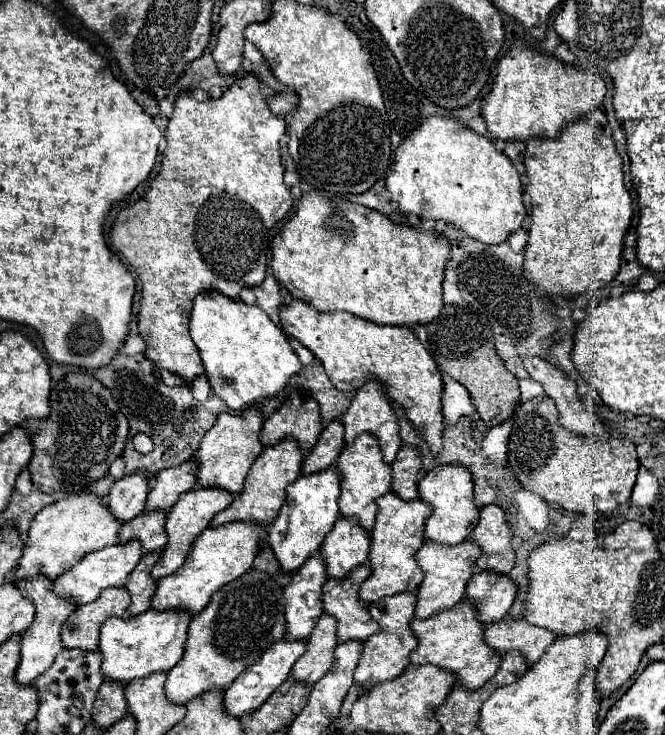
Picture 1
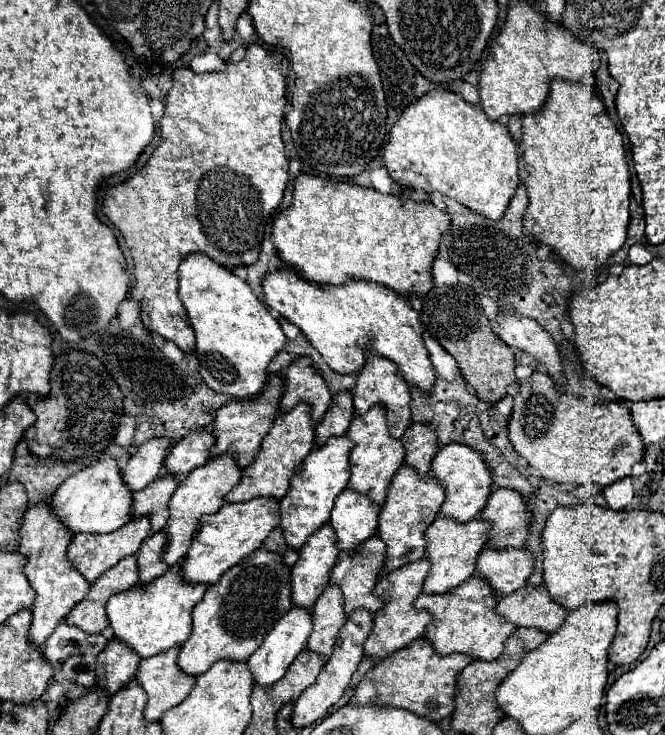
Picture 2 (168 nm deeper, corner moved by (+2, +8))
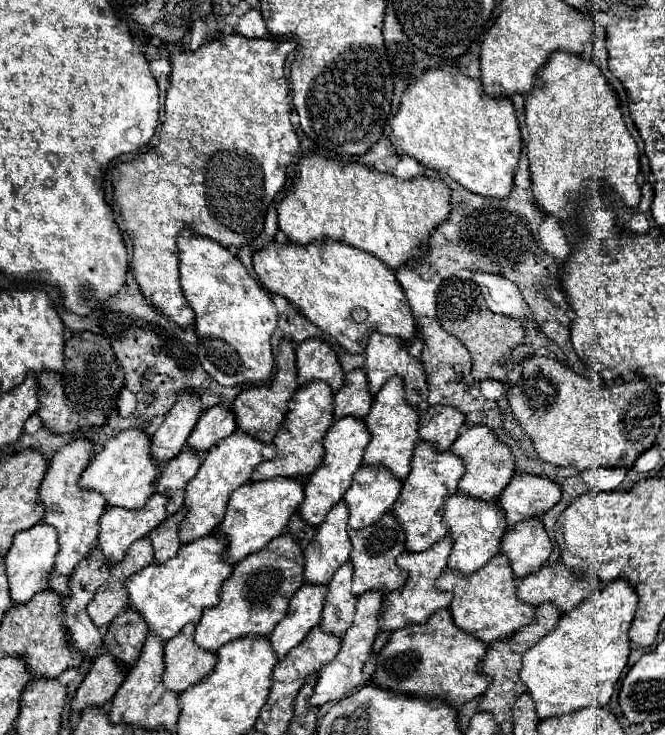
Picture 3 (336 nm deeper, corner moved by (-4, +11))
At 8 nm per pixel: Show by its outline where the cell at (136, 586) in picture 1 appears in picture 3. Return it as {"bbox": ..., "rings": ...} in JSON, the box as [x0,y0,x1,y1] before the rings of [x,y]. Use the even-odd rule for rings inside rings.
{"bbox":[149,510,185,564],"rings":[[[185,510],[177,512],[175,516],[165,518],[163,524],[159,524],[159,528],[153,528],[149,532],[149,540],[151,540],[153,550],[155,550],[155,562],[163,564],[169,558],[175,558],[175,554],[179,552],[181,542],[177,536],[177,528],[179,528],[183,516],[185,516]]]}

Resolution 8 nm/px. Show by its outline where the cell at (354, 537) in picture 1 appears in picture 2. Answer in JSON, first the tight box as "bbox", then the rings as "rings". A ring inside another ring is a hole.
{"bbox":[331,487,379,549],"rings":[[[349,487],[343,489],[331,511],[331,525],[337,531],[339,549],[353,549],[375,535],[379,513],[379,503],[369,503],[365,495],[349,491]]]}

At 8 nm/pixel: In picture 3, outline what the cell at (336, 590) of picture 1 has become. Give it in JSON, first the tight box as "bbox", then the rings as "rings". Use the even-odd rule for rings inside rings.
{"bbox":[349,514,405,596],"rings":[[[391,514],[371,524],[371,528],[361,528],[359,532],[349,528],[349,538],[353,544],[349,560],[355,570],[353,572],[353,592],[355,592],[353,596],[361,596],[371,590],[383,590],[385,594],[389,594],[403,586],[405,576],[403,576],[403,570],[397,568],[395,558],[405,550],[405,532],[399,528],[397,520]]]}

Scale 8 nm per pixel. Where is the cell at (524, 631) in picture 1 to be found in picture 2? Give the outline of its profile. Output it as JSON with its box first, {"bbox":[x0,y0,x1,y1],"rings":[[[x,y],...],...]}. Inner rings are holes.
{"bbox":[497,585,569,633],"rings":[[[537,585],[537,587],[517,589],[511,595],[501,597],[499,603],[497,603],[497,613],[501,617],[505,617],[507,621],[515,623],[517,627],[537,627],[537,629],[543,629],[545,633],[553,633],[553,631],[557,631],[561,627],[561,623],[563,623],[563,619],[567,617],[569,611],[565,607],[561,607],[559,603],[555,603],[547,595],[545,585]]]}

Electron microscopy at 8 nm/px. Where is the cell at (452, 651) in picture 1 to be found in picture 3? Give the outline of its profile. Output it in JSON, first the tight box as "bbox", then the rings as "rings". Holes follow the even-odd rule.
{"bbox":[435,554,535,644],"rings":[[[503,554],[493,556],[475,576],[455,576],[455,572],[443,572],[435,584],[439,590],[453,592],[453,600],[449,604],[449,612],[453,622],[467,634],[483,640],[485,644],[493,644],[497,640],[505,640],[515,634],[519,628],[533,622],[535,608],[515,600],[515,576],[509,566],[509,560]]]}

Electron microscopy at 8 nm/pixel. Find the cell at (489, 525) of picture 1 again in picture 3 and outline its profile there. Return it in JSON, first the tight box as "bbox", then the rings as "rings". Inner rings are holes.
{"bbox":[497,474,561,530],"rings":[[[517,474],[501,492],[497,504],[505,512],[507,530],[515,528],[517,522],[541,518],[561,500],[561,488],[545,478],[531,474]]]}

